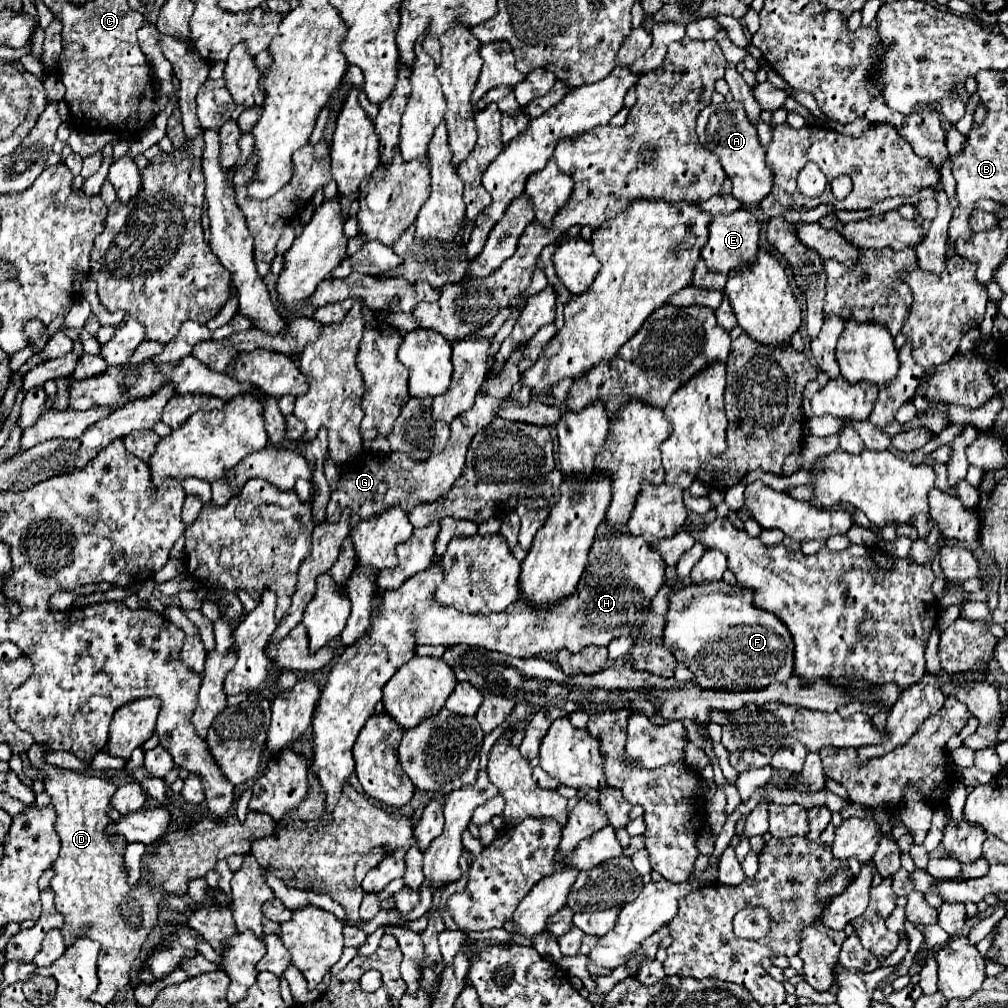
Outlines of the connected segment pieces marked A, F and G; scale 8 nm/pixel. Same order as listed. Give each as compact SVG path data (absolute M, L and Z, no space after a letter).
M721 102L721 106L717 106L717 104L705 106L705 110L701 110L701 114L697 116L697 134L699 134L699 142L715 146L713 152L721 156L721 166L723 166L727 178L731 178L731 182L733 182L733 198L737 198L743 204L759 204L771 192L773 172L765 164L765 148L759 144L757 130L749 124L745 110L743 110L743 106L739 106L739 102Z
M723 580L679 584L671 594L663 638L673 650L675 658L691 668L691 672L695 674L695 682L701 688L765 688L773 682L785 682L789 676L793 676L793 638L787 626L773 612L753 606L753 590L745 590L743 586L729 586Z
M517 348L511 354L505 368L495 378L487 378L483 382L483 388L477 392L473 408L451 422L451 438L439 454L431 454L427 460L413 460L411 456L401 452L391 452L387 456L363 452L355 456L351 462L347 462L347 466L337 466L337 476L329 482L331 500L327 504L327 520L339 522L337 518L341 516L341 510L347 506L355 510L355 520L369 520L393 506L401 506L405 512L411 512L415 506L435 502L439 496L447 494L465 468L465 454L471 438L497 416L497 406L505 402L513 384L519 382L519 360L521 348Z

